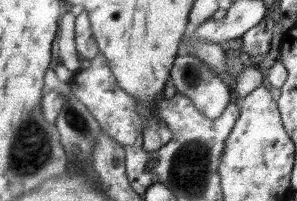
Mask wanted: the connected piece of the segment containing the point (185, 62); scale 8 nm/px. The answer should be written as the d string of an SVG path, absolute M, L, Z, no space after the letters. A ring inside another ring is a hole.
M177 56L169 76L176 93L189 97L196 109L210 119L220 117L230 103L231 88L222 82L221 75L196 57Z

